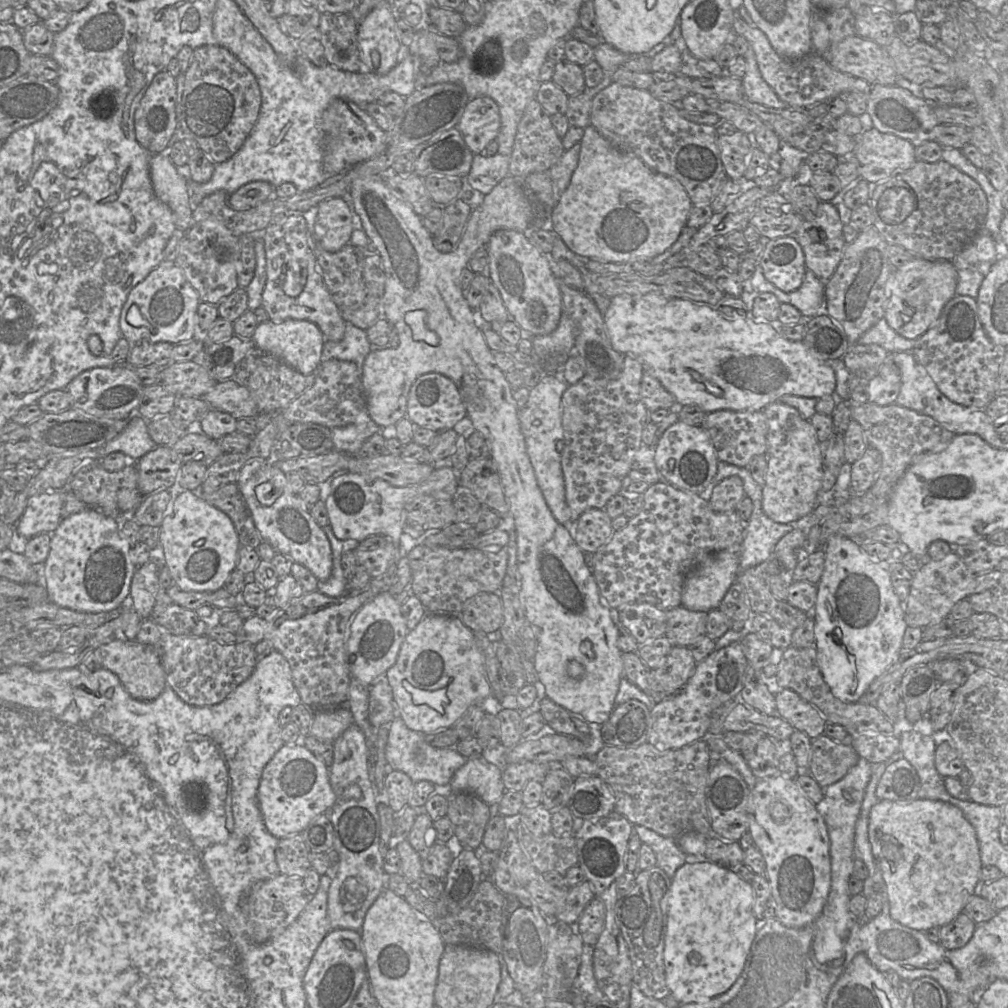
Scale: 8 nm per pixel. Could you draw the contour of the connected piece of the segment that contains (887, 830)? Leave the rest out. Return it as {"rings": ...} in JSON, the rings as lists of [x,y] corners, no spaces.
{"rings":[[[879,800],[871,809],[868,836],[872,854],[881,870],[890,903],[891,918],[908,928],[926,932],[943,927],[963,912],[969,898],[978,892],[983,867],[976,833],[962,811],[941,800]]]}

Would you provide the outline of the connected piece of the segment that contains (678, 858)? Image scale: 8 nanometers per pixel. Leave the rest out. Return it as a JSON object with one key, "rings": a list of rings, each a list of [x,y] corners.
{"rings":[[[633,825],[633,828],[641,842],[648,845],[655,853],[656,866],[672,879],[675,872],[686,864],[686,854],[679,848],[676,840],[661,836],[641,825]]]}

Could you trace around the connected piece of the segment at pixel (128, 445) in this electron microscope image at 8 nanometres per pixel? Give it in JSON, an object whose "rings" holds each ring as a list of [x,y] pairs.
{"rings":[[[140,416],[130,417],[126,428],[118,437],[102,448],[91,451],[97,451],[100,458],[114,452],[120,452],[125,454],[131,462],[137,462],[141,457],[157,447],[157,444],[149,435],[147,423],[148,421]]]}

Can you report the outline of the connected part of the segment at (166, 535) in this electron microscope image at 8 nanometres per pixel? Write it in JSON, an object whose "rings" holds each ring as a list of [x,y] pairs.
{"rings":[[[189,490],[177,491],[171,508],[159,528],[159,552],[174,584],[181,590],[185,592],[214,592],[224,586],[231,571],[236,569],[238,550],[241,545],[232,520],[198,494]]]}

